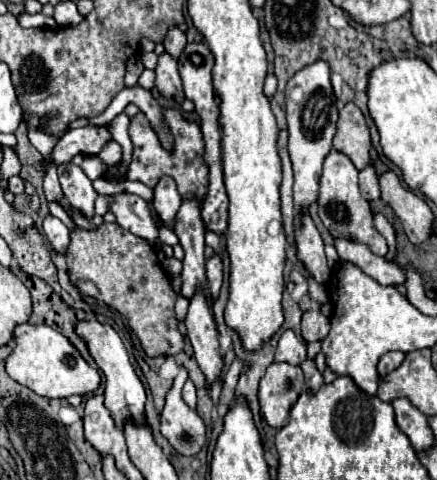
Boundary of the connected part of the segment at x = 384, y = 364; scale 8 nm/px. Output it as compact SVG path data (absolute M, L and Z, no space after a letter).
M389 351L389 353L385 353L381 359L379 359L379 365L377 365L377 371L379 371L379 375L381 377L385 377L387 373L391 373L393 369L397 369L399 365L401 365L401 361L403 361L403 353L401 351Z

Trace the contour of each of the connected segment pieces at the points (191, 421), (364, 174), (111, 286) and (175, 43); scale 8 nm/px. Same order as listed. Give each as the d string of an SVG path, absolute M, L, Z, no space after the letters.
M181 369L165 397L165 407L161 411L161 433L181 455L197 455L205 445L205 423L191 409L183 397L181 387L187 381L187 371Z
M373 165L359 171L359 189L367 201L373 201L379 197L379 183L377 183L377 173Z
M103 223L95 229L75 225L65 259L69 279L79 293L103 301L125 315L149 357L177 355L183 349L183 335L177 329L175 317L177 293L157 259L157 249L149 241L121 229L117 223Z
M179 25L169 27L167 37L165 37L165 41L163 41L165 51L167 51L167 53L171 53L171 55L177 59L177 57L181 55L181 51L183 51L185 43L187 43L187 35L185 35L185 31L181 31L181 29L179 29Z

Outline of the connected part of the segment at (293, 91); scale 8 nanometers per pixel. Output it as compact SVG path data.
M317 59L317 63L311 63L297 71L293 79L287 83L285 99L287 99L287 129L289 129L289 155L293 163L293 193L295 193L295 209L303 211L307 209L315 199L319 191L319 177L321 177L321 165L325 155L331 151L331 139L335 135L335 123L337 123L337 107L335 107L335 93L329 81L329 65L323 59Z

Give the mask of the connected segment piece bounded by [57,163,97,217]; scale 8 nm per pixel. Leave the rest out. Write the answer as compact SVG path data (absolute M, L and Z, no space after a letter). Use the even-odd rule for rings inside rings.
M65 163L65 165L59 165L59 183L63 187L63 193L65 193L65 199L81 209L87 217L93 215L93 203L95 203L95 189L93 189L93 183L91 179L81 171L81 167L73 165L73 163Z

